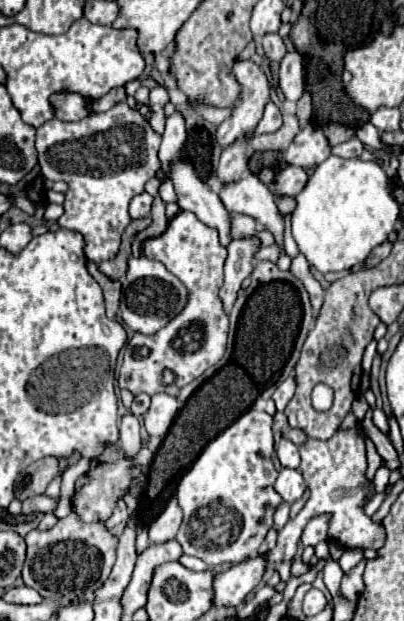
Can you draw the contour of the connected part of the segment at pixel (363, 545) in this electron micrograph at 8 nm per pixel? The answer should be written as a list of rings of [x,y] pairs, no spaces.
[[[339,428],[333,438],[317,440],[307,438],[301,446],[301,466],[299,472],[305,480],[311,480],[311,496],[303,510],[287,522],[287,526],[279,532],[275,550],[269,552],[271,562],[293,560],[299,536],[305,524],[317,516],[319,512],[331,512],[331,540],[343,548],[359,548],[359,550],[379,550],[385,544],[385,528],[381,522],[373,522],[365,514],[365,504],[377,494],[375,484],[365,478],[367,458],[365,458],[365,442],[357,428]]]

